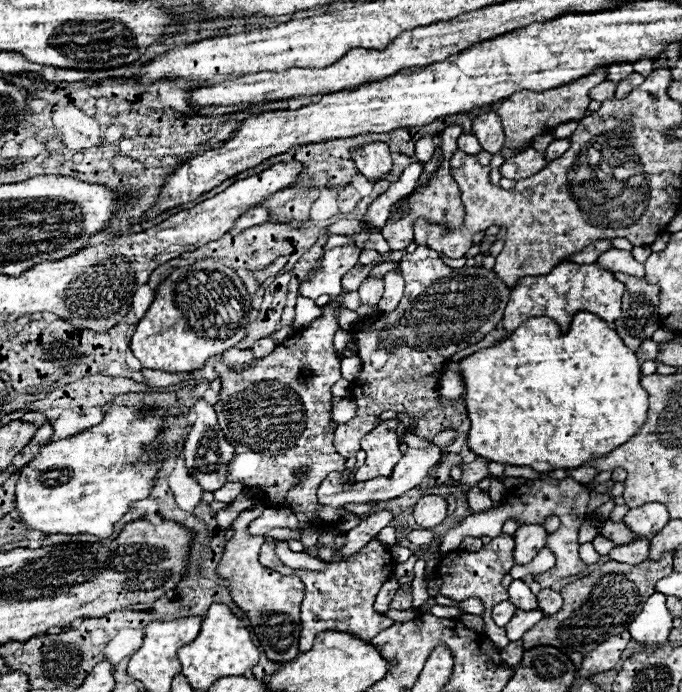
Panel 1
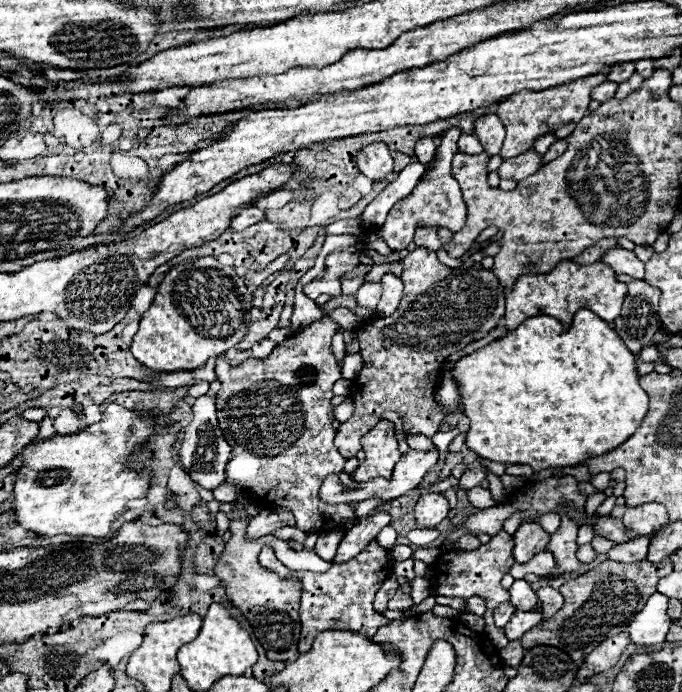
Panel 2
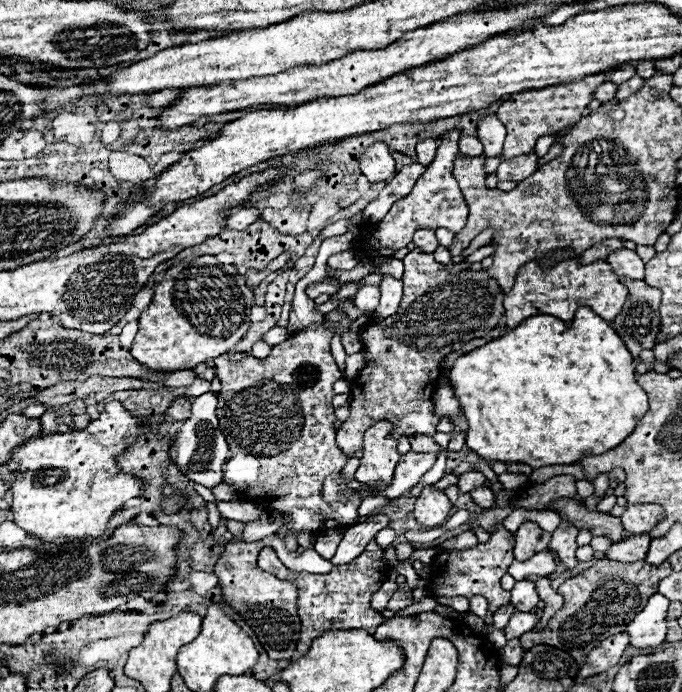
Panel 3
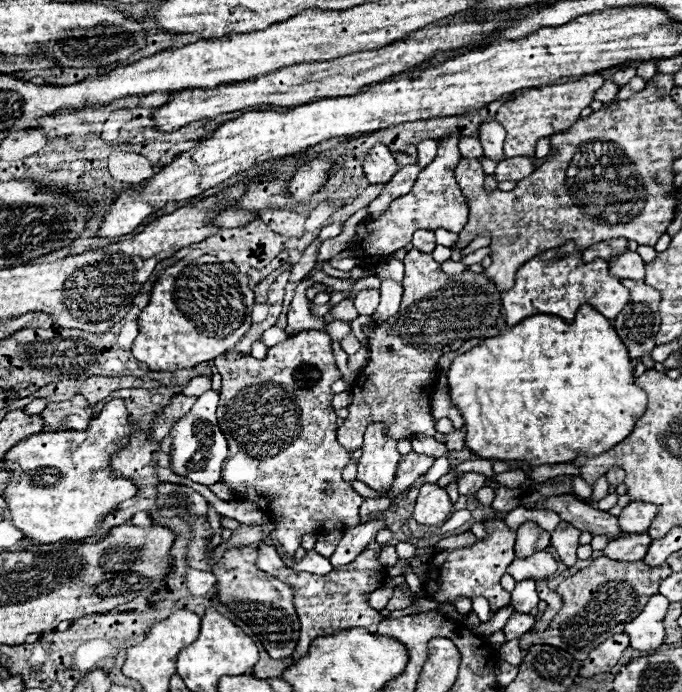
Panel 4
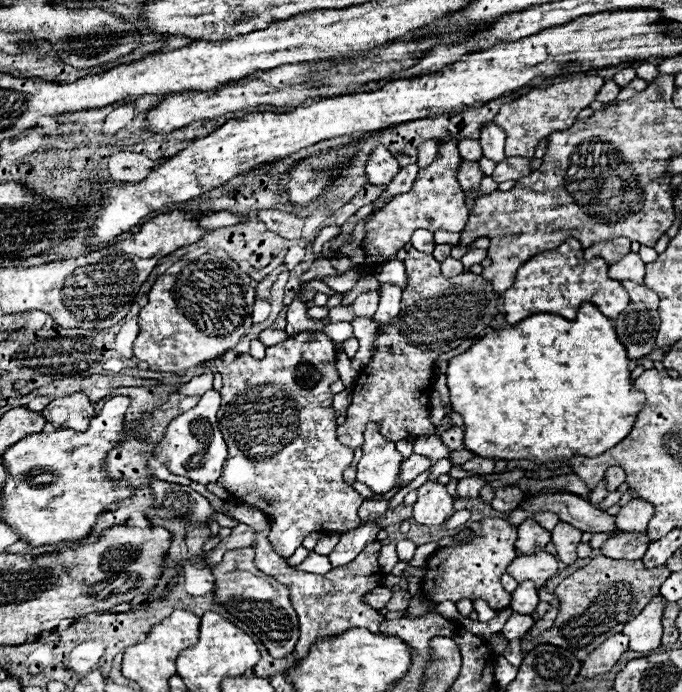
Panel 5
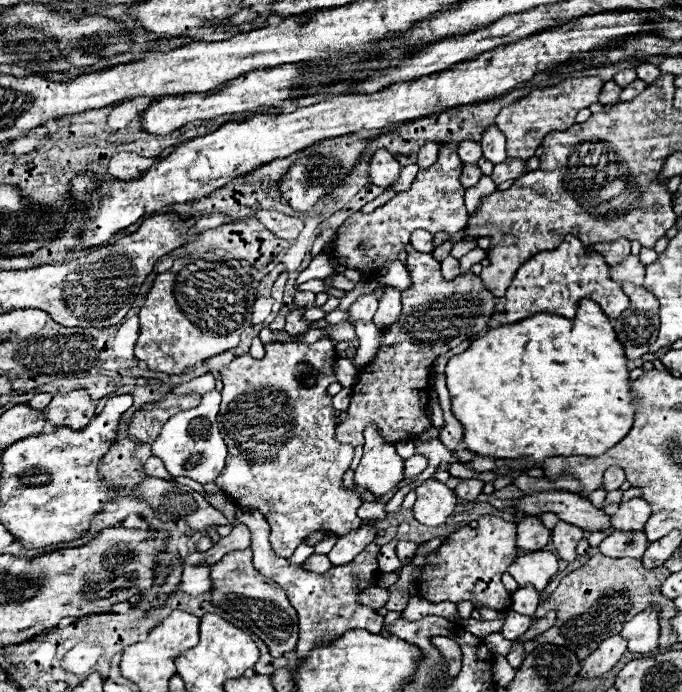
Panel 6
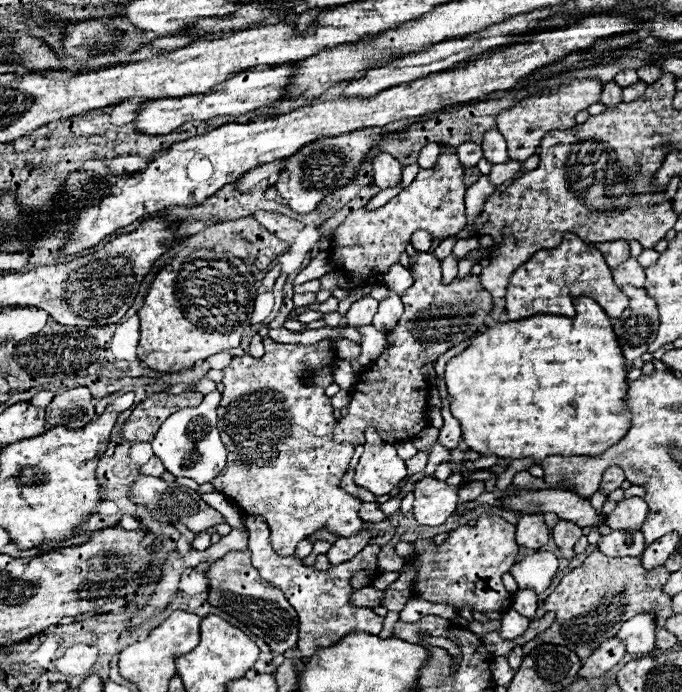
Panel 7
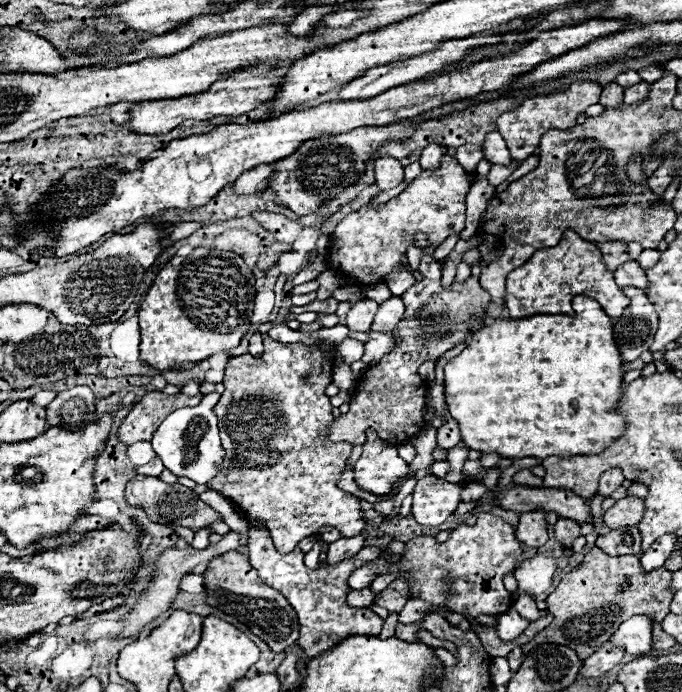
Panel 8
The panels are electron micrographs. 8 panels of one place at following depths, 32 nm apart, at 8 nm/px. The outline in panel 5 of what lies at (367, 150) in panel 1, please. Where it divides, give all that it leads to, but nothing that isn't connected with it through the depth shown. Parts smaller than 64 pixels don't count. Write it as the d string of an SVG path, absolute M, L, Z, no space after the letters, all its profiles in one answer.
M378 146L370 158L368 158L368 164L366 164L366 172L368 172L368 180L370 184L376 184L376 186L388 186L394 176L398 174L400 166L396 162L396 158L384 148L384 146Z

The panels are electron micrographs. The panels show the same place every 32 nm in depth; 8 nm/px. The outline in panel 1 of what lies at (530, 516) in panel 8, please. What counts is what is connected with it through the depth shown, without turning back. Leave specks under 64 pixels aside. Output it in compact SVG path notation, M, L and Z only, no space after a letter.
M522 524L516 530L514 540L516 540L514 560L516 564L526 564L546 546L548 532L540 524Z

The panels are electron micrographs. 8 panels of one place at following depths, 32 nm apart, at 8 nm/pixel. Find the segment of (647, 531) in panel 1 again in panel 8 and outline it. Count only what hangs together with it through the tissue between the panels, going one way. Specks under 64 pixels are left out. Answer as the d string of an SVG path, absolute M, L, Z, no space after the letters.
M628 496L618 500L610 510L602 514L602 520L608 528L620 528L620 526L638 526L644 514L644 502L636 496Z

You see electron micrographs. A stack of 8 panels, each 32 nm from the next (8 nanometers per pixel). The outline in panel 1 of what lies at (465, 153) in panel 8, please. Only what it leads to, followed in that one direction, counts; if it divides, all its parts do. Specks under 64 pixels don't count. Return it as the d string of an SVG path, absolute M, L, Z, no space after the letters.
M462 134L458 138L458 150L466 152L466 154L478 154L482 148L480 148L480 142L476 140L476 136L472 134Z

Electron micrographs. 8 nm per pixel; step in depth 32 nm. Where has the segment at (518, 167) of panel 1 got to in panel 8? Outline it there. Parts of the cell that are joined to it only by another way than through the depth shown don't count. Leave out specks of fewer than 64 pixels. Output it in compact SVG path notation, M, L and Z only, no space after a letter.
M512 162L508 168L504 168L504 166L492 166L490 168L490 172L488 172L488 184L490 186L498 186L498 184L502 184L504 180L508 180L508 176L514 172L518 168L518 162Z

